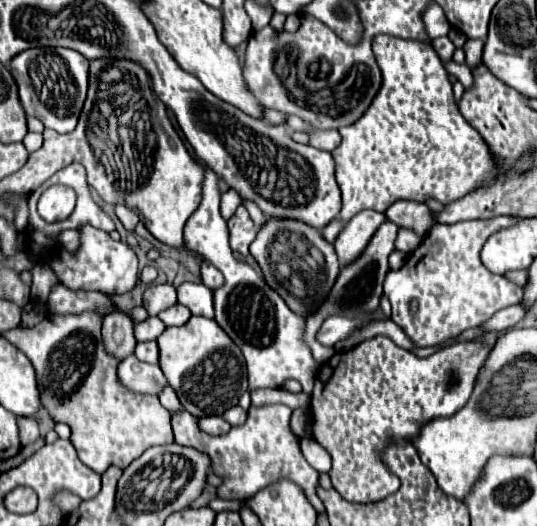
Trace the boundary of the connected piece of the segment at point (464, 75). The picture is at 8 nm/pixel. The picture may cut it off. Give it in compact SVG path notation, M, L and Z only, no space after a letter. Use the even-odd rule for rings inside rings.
M451 61L451 63L445 63L445 69L451 75L455 75L457 81L461 81L465 85L465 89L471 89L473 87L473 75L471 75L471 71L469 71L467 65L457 65L455 61Z

